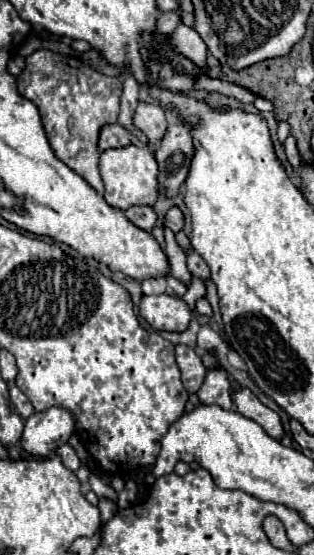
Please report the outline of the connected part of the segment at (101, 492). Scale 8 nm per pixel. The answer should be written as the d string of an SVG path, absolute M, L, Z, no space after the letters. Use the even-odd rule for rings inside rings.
M91 474L91 476L89 476L89 486L91 486L91 490L93 490L97 496L105 496L105 498L111 498L111 500L117 502L117 492L111 490L97 474Z

